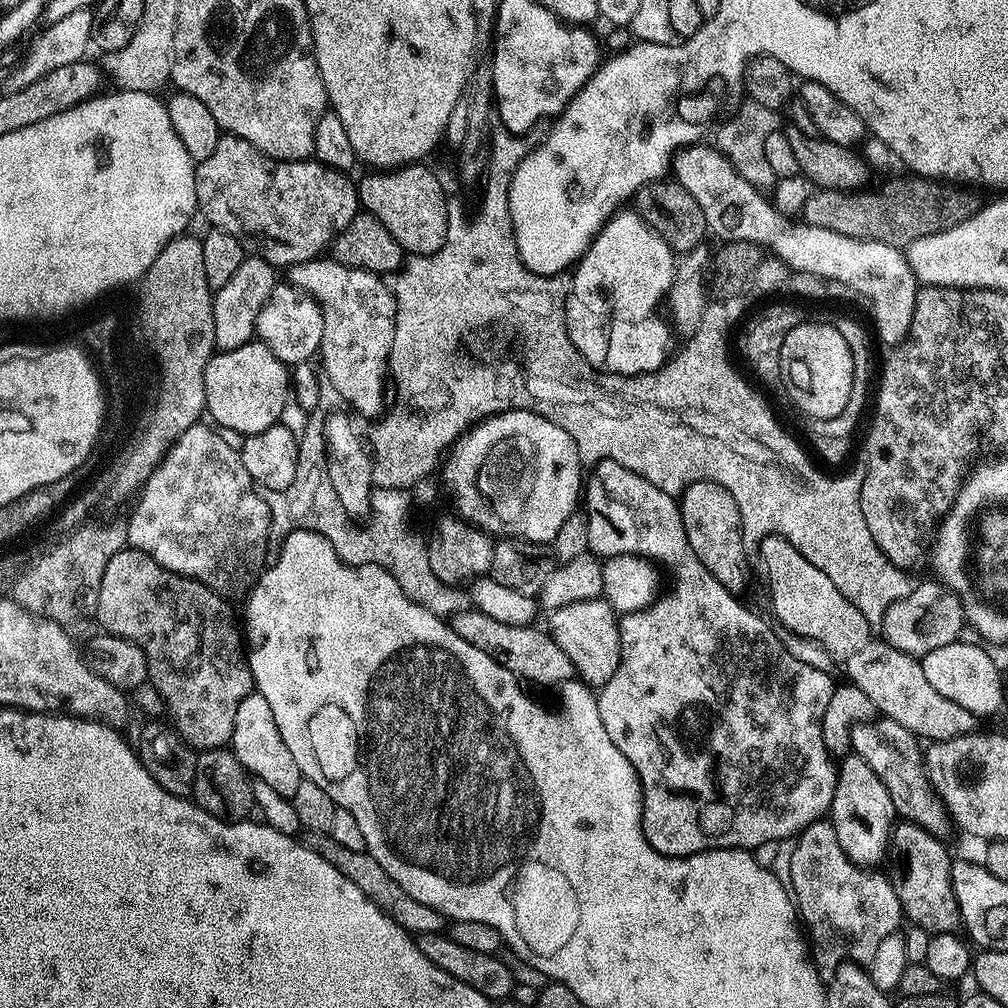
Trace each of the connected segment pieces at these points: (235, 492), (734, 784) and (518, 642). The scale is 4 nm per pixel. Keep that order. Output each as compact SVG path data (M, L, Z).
M204 422L190 426L190 430L177 438L144 482L139 493L140 501L132 517L126 521L128 544L140 552L150 554L150 558L162 566L202 582L219 596L232 598L235 592L247 593L264 571L269 559L268 531L274 528L274 517L267 499L252 483L239 451L234 444L232 448L230 441L223 440L215 427L212 428L207 428Z
M604 460L601 464L595 465L591 469L592 472L587 473L586 483L582 488L582 504L588 513L588 525L590 526L590 538L588 539L588 547L597 557L607 558L609 556L620 556L622 554L630 554L631 556L642 556L649 562L655 562L657 565L665 564L672 571L672 589L663 596L657 595L656 598L648 605L647 608L638 610L637 612L626 612L619 617L620 621L620 661L618 662L618 670L614 670L614 678L610 678L610 682L606 682L604 687L599 689L596 701L598 702L598 714L602 714L602 726L606 726L606 734L610 734L610 742L614 742L614 746L618 746L618 750L622 750L622 754L626 754L626 758L634 766L636 775L640 778L640 791L644 793L644 813L642 814L642 830L644 836L650 842L650 846L654 850L658 850L664 856L689 856L695 852L705 852L707 848L742 848L745 850L757 850L763 844L771 845L773 842L795 838L821 818L829 815L832 807L832 799L834 798L834 790L836 789L836 769L837 761L828 753L826 742L822 738L822 718L826 714L826 706L830 706L830 698L834 687L834 680L831 675L823 673L822 670L815 669L814 666L808 666L806 662L799 661L794 654L790 654L790 650L784 644L781 633L775 632L762 617L756 612L751 612L744 604L739 604L737 597L731 592L727 592L725 588L718 582L718 578L714 578L714 574L710 574L710 570L706 570L706 566L702 566L702 562L698 562L698 554L694 554L694 550L690 550L690 542L686 538L686 526L682 526L682 514L677 497L666 494L662 490L658 490L658 486L654 486L650 482L646 482L646 478L642 478L638 474L634 474L630 470L626 470L622 466L618 466L618 462L613 460Z
M460 610L451 617L450 626L458 638L470 642L470 646L478 646L486 654L490 654L506 670L510 670L521 681L529 680L532 684L553 684L559 686L576 676L576 667L566 658L562 646L554 642L554 638L544 629L537 626L510 626L506 622L498 622L490 618L490 614L482 614L475 610Z

